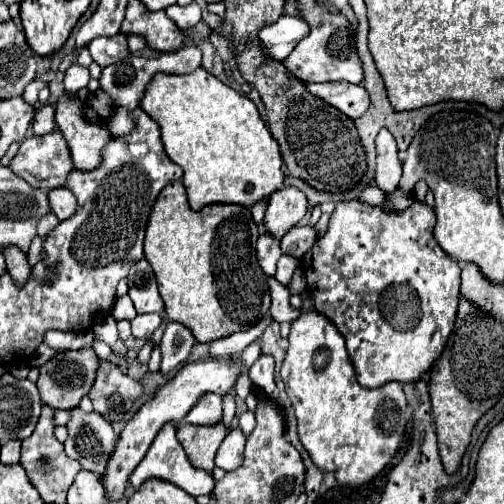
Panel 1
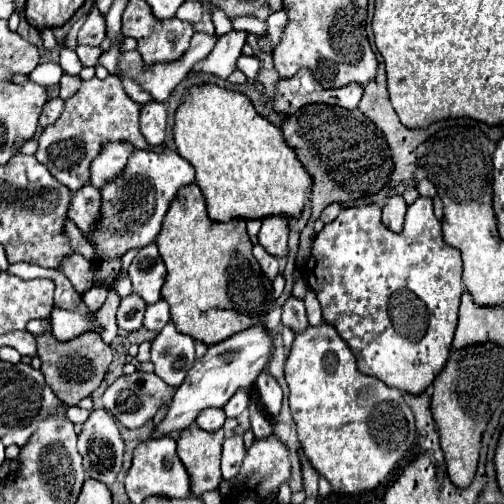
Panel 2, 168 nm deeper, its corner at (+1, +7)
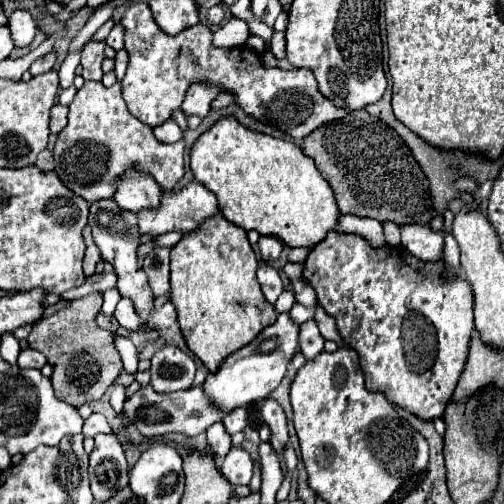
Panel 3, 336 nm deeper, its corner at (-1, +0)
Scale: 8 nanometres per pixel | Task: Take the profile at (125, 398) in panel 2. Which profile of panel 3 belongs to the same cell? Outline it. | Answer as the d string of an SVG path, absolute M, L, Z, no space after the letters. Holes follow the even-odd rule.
M150 385L142 387L132 397L128 397L124 401L122 413L130 423L134 423L138 427L138 431L144 437L166 435L166 433L172 433L172 431L178 431L178 433L184 433L184 435L200 435L212 423L222 421L222 417L226 415L226 413L222 413L222 411L218 411L210 405L210 399L206 399L206 395L202 393L202 387L190 387L190 389L184 389L184 391L174 391L170 395L162 395L162 393L154 391Z

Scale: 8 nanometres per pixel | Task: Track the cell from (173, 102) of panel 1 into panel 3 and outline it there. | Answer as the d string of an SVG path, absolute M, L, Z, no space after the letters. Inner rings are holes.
M232 115L218 119L196 139L196 143L190 147L190 169L194 179L216 195L220 213L230 223L242 227L244 231L256 229L260 235L276 235L288 247L314 247L324 239L328 229L336 227L340 217L330 185L322 179L314 161L306 157L298 145L286 139L250 131Z

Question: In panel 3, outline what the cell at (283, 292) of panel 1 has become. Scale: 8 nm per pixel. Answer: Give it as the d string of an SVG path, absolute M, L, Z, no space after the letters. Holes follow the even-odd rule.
M312 319L304 321L300 325L298 343L300 343L300 351L304 353L306 359L314 359L314 355L318 355L324 349L324 337L320 335L320 331Z

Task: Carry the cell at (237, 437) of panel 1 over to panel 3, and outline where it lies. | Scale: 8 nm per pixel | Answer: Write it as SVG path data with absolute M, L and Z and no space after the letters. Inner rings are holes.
M232 447L220 461L220 471L232 485L248 485L252 477L252 457L244 449Z

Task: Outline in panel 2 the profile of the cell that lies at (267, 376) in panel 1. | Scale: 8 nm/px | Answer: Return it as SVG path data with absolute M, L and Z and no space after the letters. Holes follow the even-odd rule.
M262 372L256 380L256 388L260 396L260 406L270 416L278 416L280 406L282 406L282 388L278 386L278 382L268 372Z

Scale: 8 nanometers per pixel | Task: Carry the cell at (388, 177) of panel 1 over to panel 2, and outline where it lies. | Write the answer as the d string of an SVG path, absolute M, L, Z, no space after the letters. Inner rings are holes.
M402 196L388 198L388 204L382 208L382 222L392 232L402 232L404 228L404 216L406 216L406 202Z

